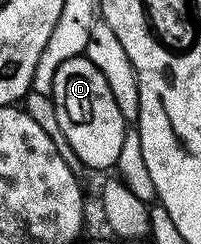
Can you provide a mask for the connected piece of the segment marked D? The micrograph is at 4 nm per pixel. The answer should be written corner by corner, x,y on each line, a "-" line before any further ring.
84,55
67,59
55,71
52,101
57,125
69,144
68,152
73,152
89,169
112,170
123,148
127,122
119,111
107,79
103,79
103,72

